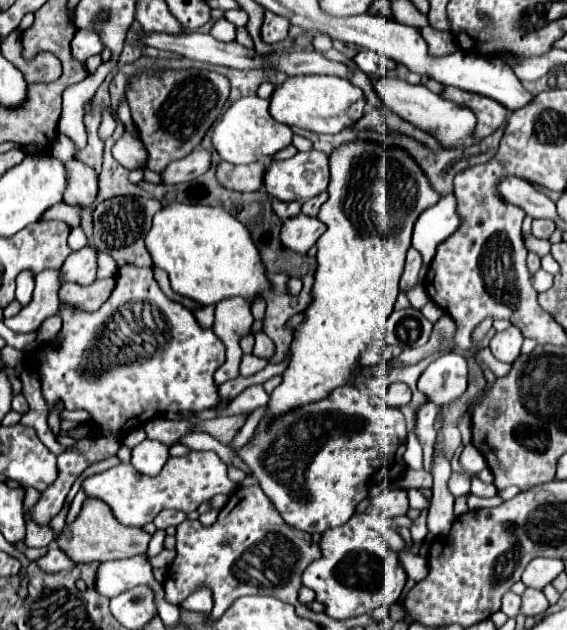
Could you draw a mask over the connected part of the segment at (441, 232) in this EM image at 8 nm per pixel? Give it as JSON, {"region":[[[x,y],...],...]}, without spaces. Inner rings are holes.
{"region":[[[454,192],[448,196],[442,196],[438,204],[424,210],[420,218],[416,220],[414,234],[412,234],[412,246],[422,254],[424,264],[430,264],[430,260],[436,254],[436,246],[444,242],[448,236],[452,236],[460,228],[462,218],[456,210],[456,196]]]}

